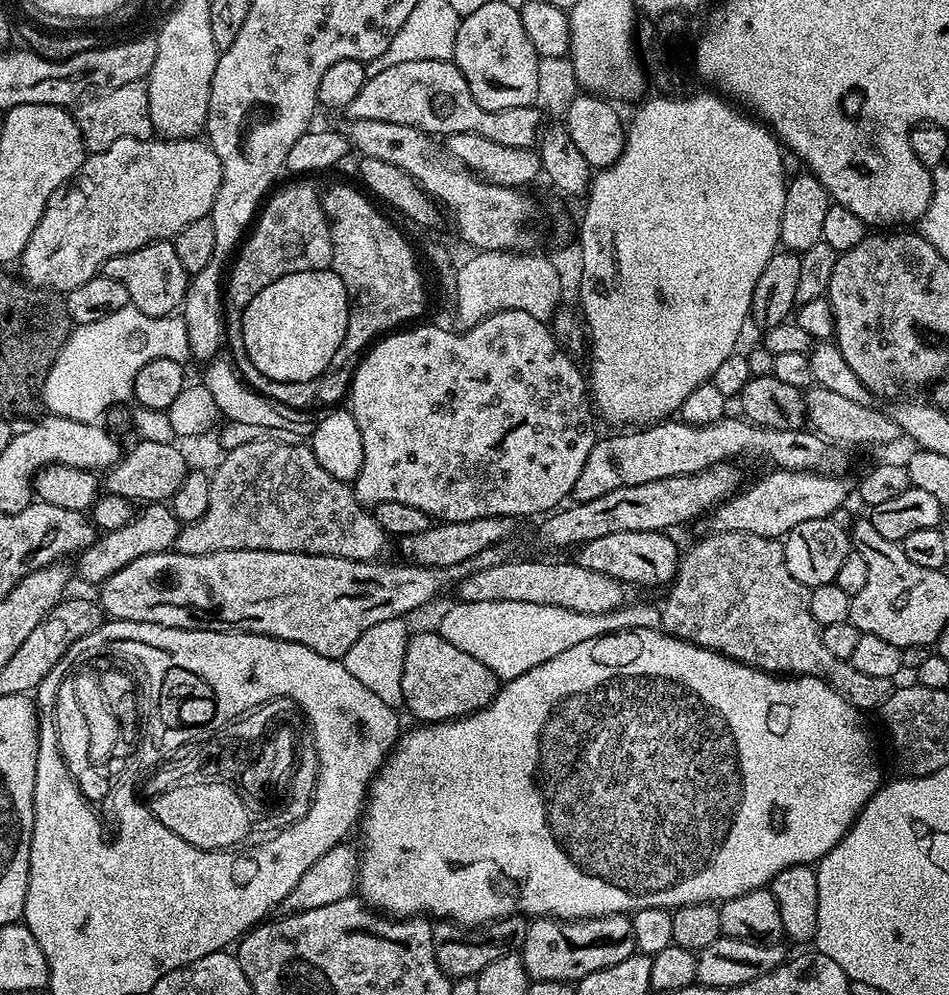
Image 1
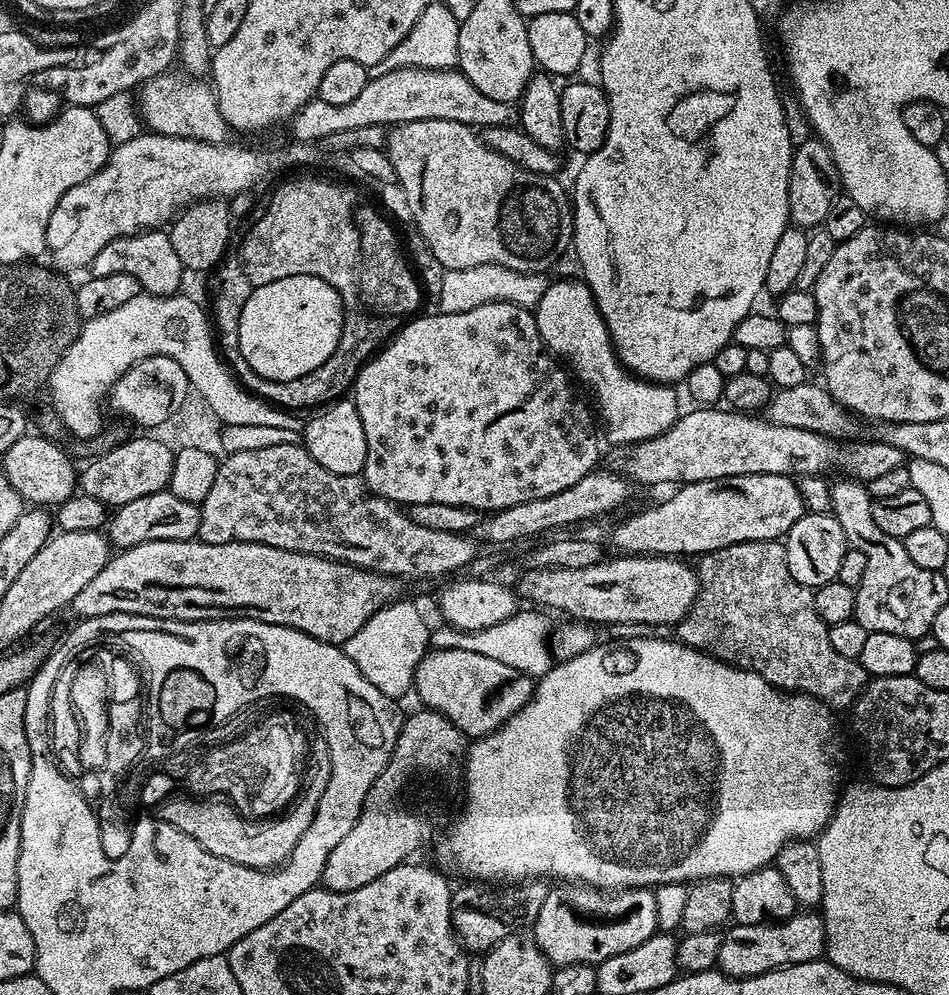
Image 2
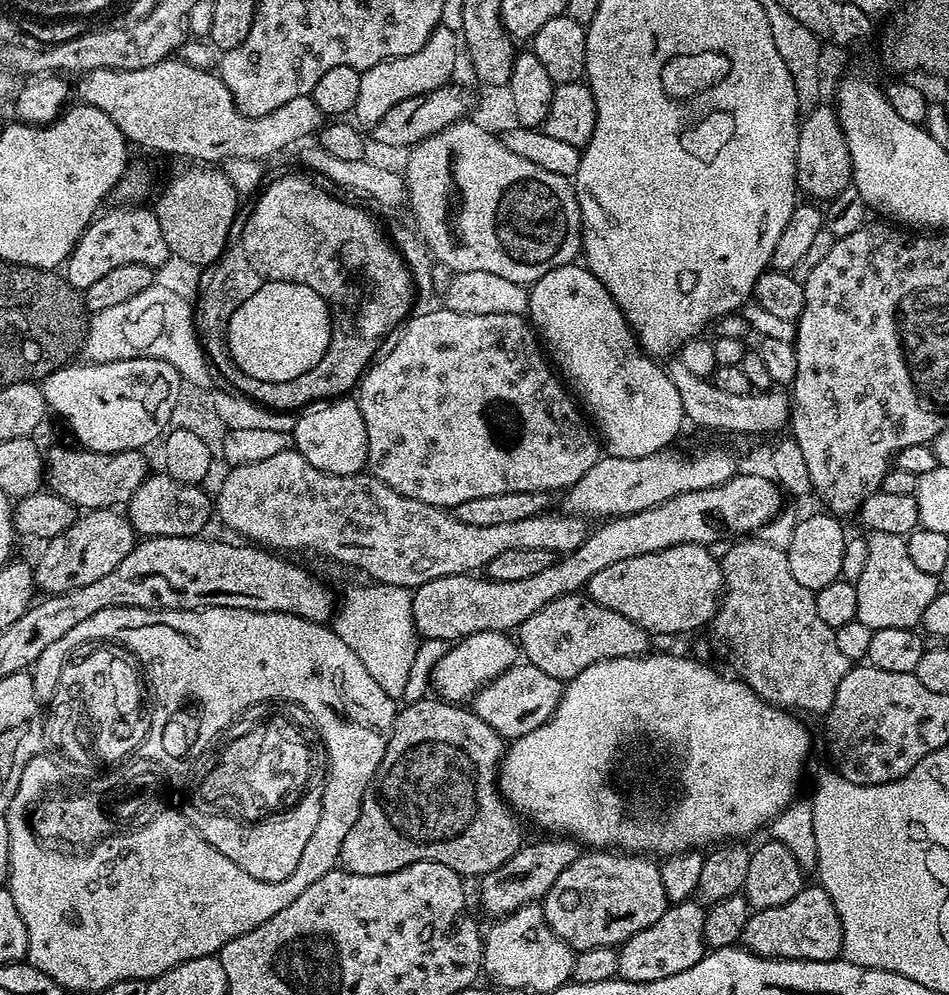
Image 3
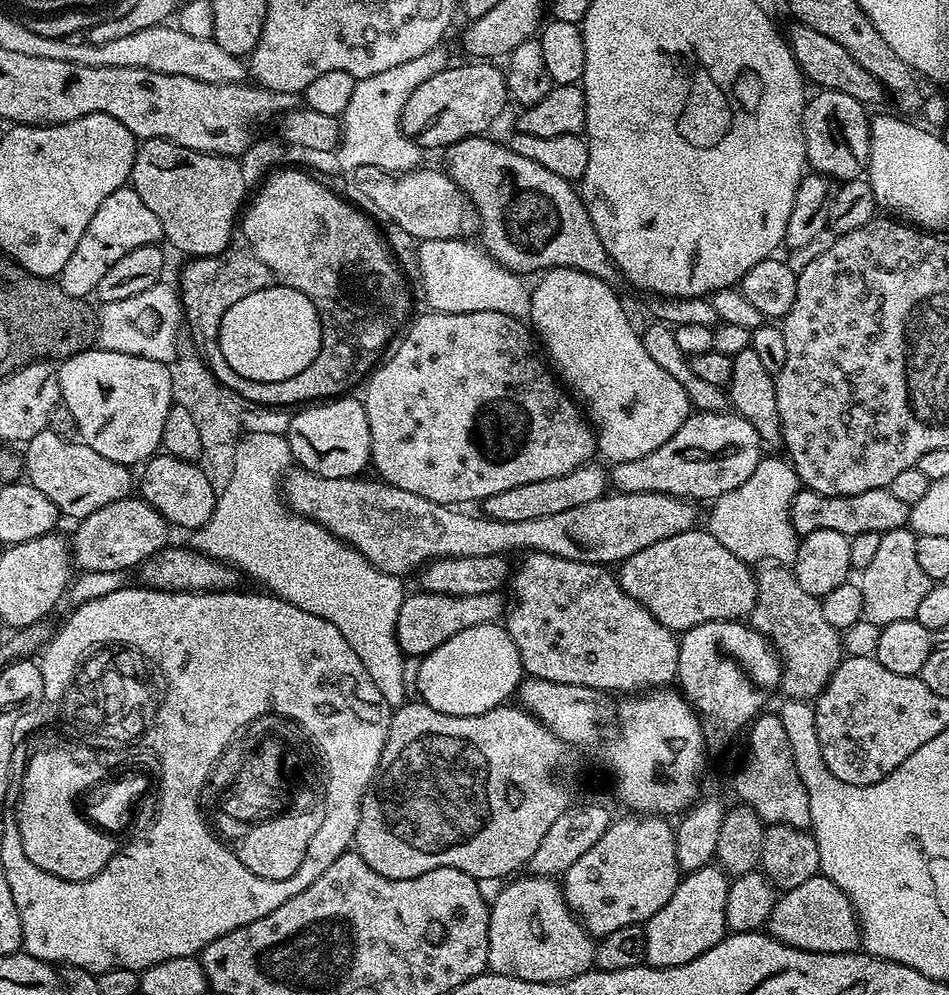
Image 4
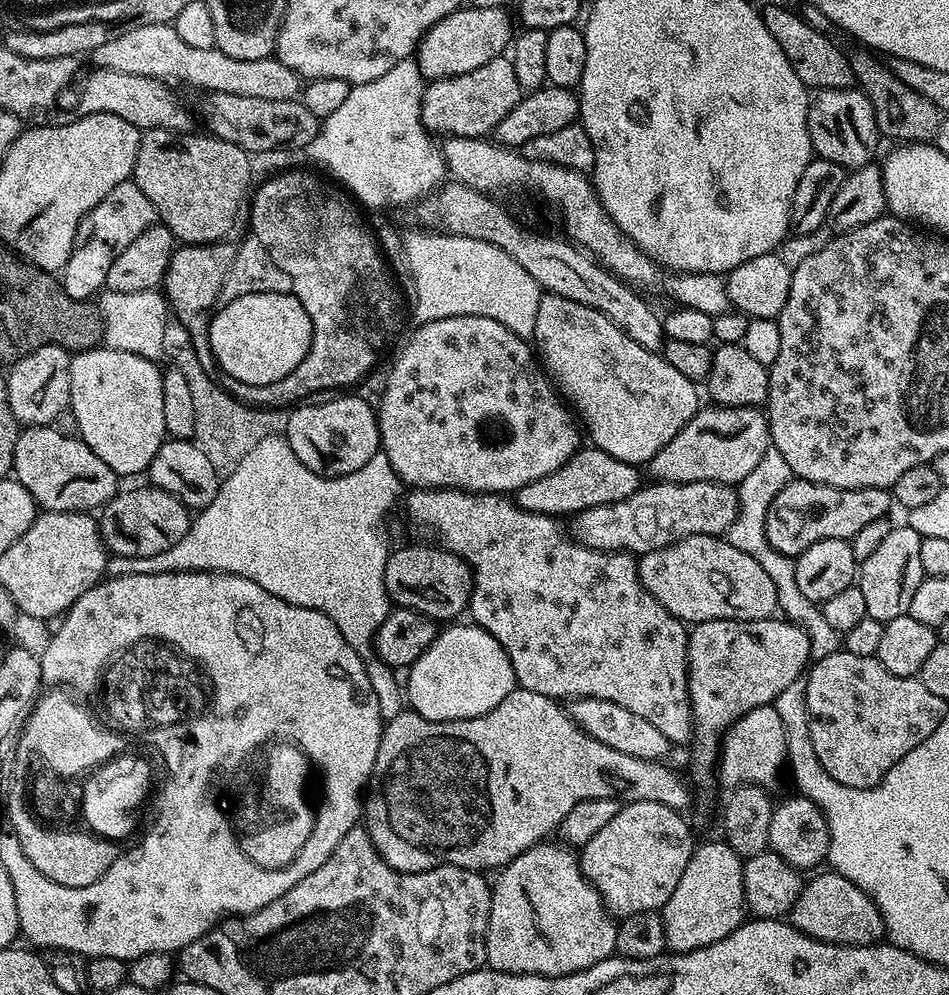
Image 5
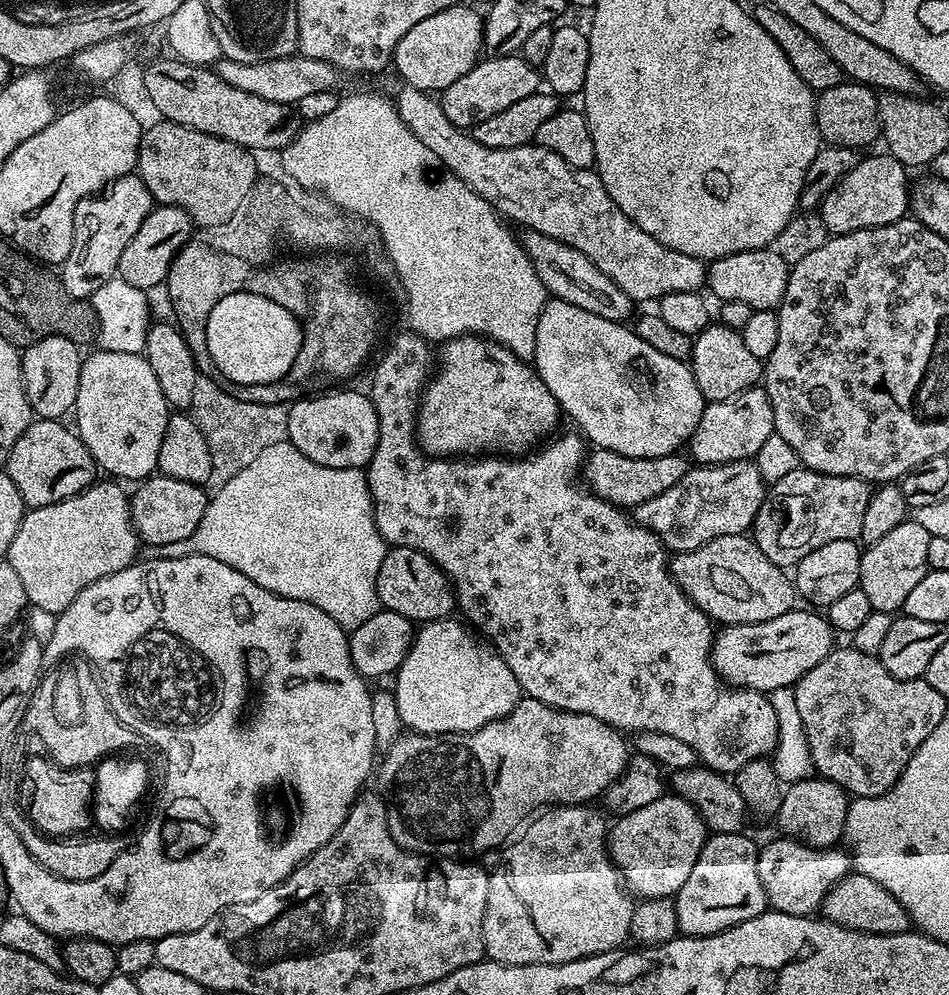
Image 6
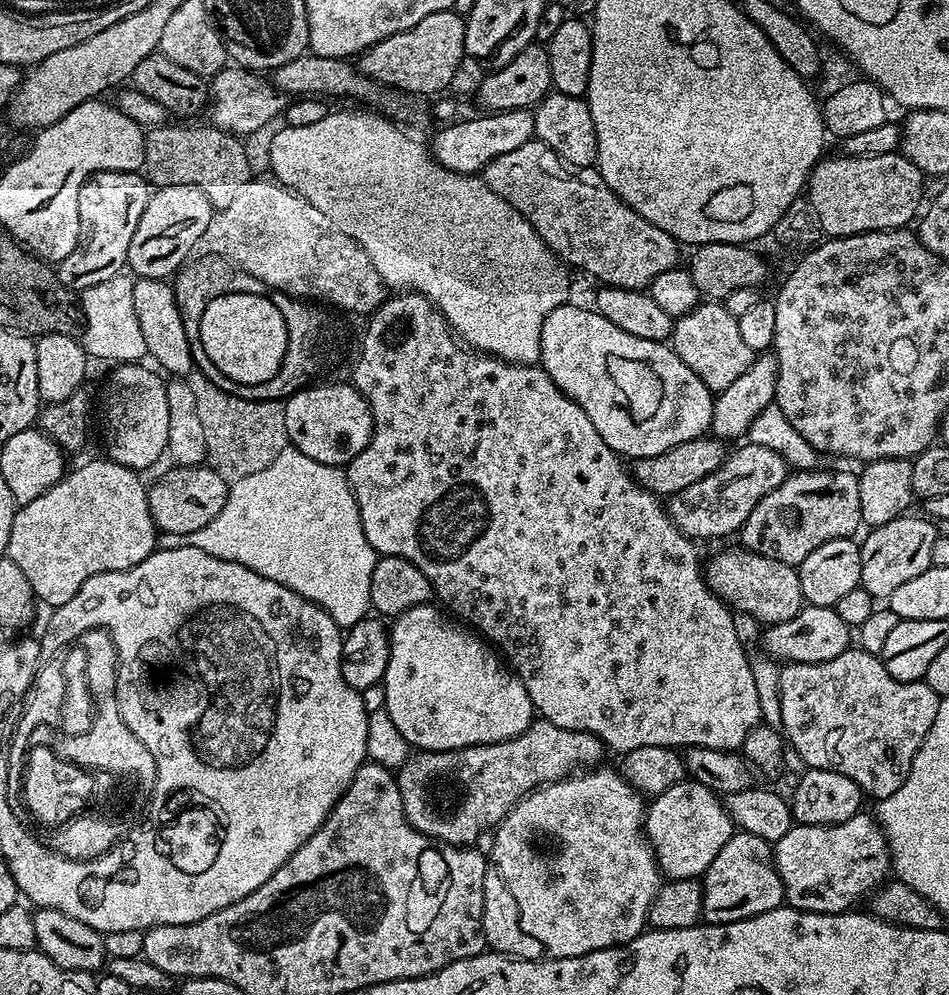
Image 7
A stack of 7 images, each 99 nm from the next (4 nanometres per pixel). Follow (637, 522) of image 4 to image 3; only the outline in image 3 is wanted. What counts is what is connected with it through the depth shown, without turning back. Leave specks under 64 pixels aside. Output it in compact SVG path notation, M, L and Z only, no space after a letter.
M285 450L258 462L229 467L221 492L214 496L214 512L230 531L241 532L245 541L285 553L317 552L340 564L361 568L368 575L365 577L377 584L413 590L421 588L426 582L434 582L434 578L479 573L505 550L550 550L554 554L567 554L582 546L590 533L589 526L584 525L587 523L581 517L567 514L522 518L518 522L506 522L499 526L470 526L467 522L458 522L451 511L406 498L398 494L398 490L390 490L390 486L386 486L386 482L377 476L332 476L329 472L318 470L295 450Z

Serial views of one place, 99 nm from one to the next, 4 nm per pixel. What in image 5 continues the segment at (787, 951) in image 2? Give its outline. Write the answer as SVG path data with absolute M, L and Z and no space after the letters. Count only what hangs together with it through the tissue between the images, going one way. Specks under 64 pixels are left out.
M820 870L813 876L816 877L809 884L807 881L801 887L800 897L792 907L790 923L793 928L827 944L870 946L885 939L884 920L878 906L863 890L854 886L850 878L842 878L842 874L831 870Z

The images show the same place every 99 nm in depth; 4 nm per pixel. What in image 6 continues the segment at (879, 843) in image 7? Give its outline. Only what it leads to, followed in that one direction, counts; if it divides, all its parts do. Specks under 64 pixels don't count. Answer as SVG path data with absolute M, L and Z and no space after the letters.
M779 838L758 851L758 878L766 890L771 911L795 916L816 916L824 907L826 894L850 871L847 851L835 848L808 848L798 840Z

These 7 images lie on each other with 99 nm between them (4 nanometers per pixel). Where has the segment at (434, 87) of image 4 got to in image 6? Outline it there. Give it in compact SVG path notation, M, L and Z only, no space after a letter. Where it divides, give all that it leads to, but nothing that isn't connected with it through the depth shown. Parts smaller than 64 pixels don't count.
M492 54L481 59L458 82L453 82L445 92L439 93L438 99L444 116L456 128L465 130L476 126L478 122L486 122L522 98L530 98L530 94L541 91L542 76L537 65L526 62L519 54Z

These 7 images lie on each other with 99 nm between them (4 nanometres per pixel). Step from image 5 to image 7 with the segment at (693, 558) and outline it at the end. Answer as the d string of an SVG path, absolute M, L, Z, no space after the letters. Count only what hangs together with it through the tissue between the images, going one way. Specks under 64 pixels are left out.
M735 546L729 552L720 552L706 564L706 579L713 594L736 612L750 614L761 625L786 622L794 618L806 601L802 594L799 571L786 562L759 556L743 546Z

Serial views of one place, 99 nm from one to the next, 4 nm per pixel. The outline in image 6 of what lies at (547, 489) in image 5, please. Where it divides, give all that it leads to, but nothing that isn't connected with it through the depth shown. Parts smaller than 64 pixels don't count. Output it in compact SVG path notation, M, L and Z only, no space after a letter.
M593 447L587 453L582 465L582 480L588 491L598 498L625 510L635 510L642 502L650 502L650 498L658 498L662 490L670 490L674 482L678 482L690 467L683 455L671 452L658 458L630 458L626 454L618 454L614 450Z

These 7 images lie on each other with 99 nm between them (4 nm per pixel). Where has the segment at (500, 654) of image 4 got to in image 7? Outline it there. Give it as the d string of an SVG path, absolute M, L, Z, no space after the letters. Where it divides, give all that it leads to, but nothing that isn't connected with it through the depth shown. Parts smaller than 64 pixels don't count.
M432 602L419 604L391 621L388 665L382 681L383 711L390 714L394 726L398 726L402 738L406 738L413 749L425 752L441 752L514 739L527 730L534 719L534 709L530 694L526 694L526 686L522 686L511 667L479 635L473 634L463 623L439 610Z

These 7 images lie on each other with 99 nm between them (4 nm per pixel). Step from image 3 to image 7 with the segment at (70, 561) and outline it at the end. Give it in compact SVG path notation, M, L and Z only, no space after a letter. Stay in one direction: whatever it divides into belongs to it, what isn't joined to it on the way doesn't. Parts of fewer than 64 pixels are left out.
M172 466L169 469L169 472L162 473L148 488L150 514L160 532L194 534L194 530L202 530L202 526L206 526L206 522L211 522L214 518L218 518L218 510L222 510L222 506L226 506L230 484L209 466L201 466L199 468Z

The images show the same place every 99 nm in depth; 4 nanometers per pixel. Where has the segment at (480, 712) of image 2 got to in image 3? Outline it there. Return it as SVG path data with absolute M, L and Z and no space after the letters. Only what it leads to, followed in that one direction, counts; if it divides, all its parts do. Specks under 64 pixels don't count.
M517 662L480 689L470 707L486 726L511 742L545 724L554 714L563 693L564 684L558 678L550 678L546 670L538 670L533 664Z

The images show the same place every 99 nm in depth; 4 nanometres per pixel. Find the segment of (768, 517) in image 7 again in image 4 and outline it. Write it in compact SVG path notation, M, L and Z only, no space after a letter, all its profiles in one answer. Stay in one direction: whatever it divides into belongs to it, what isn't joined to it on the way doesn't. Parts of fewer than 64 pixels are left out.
M888 488L862 490L853 496L823 496L817 492L801 490L793 498L789 520L800 538L814 534L814 530L838 530L849 538L871 532L893 532L909 523L910 505L901 502Z

